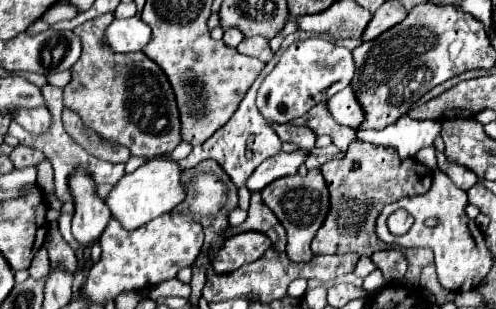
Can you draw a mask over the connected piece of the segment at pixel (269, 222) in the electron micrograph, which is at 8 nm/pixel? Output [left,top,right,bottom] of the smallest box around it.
[227,193,287,253]

